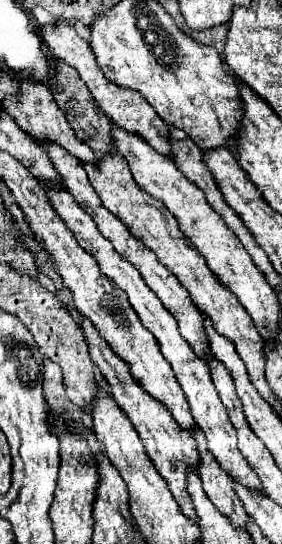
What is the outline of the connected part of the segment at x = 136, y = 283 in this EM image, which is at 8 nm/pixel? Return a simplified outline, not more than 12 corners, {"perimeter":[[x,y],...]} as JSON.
{"perimeter":[[66,188],[48,192],[78,244],[116,282],[160,344],[208,450],[250,490],[260,480],[210,370],[184,344],[176,318]]}

